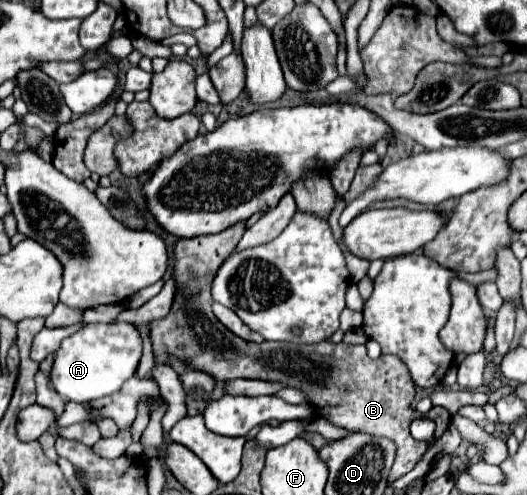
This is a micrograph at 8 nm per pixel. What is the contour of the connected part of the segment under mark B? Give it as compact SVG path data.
M238 223L222 233L216 235L200 235L194 239L180 239L174 247L176 255L176 269L174 269L174 279L178 281L178 291L174 297L174 305L168 317L154 321L150 325L150 339L154 347L154 357L158 363L166 361L168 355L176 355L182 359L188 359L190 365L194 363L194 369L202 369L214 379L224 381L224 379L264 379L264 381L282 381L288 387L302 389L308 397L308 401L314 407L322 407L324 415L338 427L350 429L350 431L364 431L364 433L374 433L378 437L390 437L396 447L396 459L390 471L390 479L400 479L404 475L404 469L414 469L418 459L424 455L428 449L428 443L416 441L410 435L410 423L412 419L422 417L418 411L410 409L412 397L414 397L414 383L410 379L410 373L406 365L394 357L394 355L380 355L378 359L370 359L366 353L364 345L346 345L346 343L312 343L312 345L296 345L296 343L272 343L272 341L262 341L262 343L246 343L234 333L230 333L212 313L212 295L210 295L210 283L216 273L216 269L222 265L222 261L236 249L240 237L244 233L244 223Z

